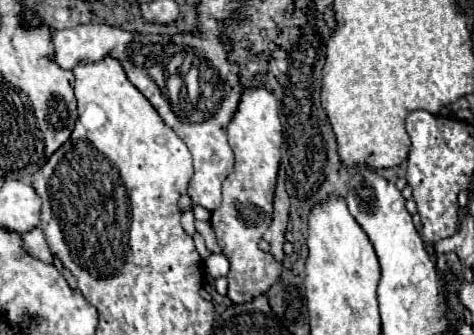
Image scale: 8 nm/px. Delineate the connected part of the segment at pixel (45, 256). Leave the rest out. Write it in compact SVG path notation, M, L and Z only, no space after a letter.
M33 228L29 230L25 236L23 236L23 246L29 254L33 254L35 258L43 260L43 262L53 262L53 256L51 256L51 250L47 246L47 240L45 240L45 234L41 232L41 228Z

